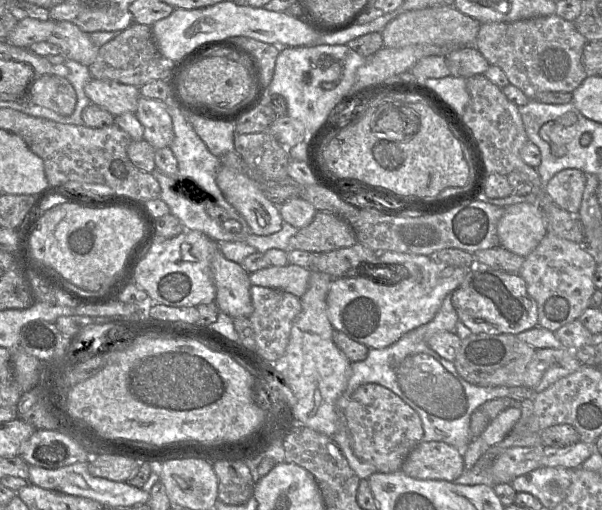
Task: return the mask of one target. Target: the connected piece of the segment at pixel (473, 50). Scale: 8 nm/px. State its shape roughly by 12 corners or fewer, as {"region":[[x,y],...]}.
{"region":[[475,46],[445,58],[450,75],[470,78],[490,66]]}

